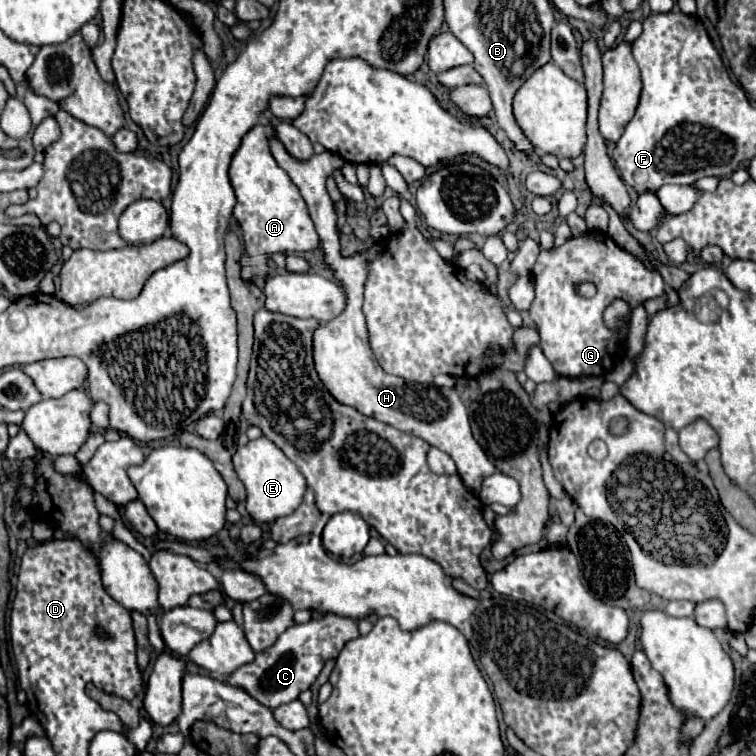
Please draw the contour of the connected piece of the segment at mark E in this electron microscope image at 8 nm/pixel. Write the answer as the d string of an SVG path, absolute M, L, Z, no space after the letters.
M268 438L250 440L234 454L234 468L246 486L246 510L256 524L274 522L282 516L290 516L302 502L306 492L306 480L292 460Z

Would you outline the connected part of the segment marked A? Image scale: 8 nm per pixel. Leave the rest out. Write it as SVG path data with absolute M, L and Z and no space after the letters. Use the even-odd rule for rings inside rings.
M262 124L254 126L244 136L242 146L234 154L230 164L230 182L238 200L234 206L234 218L238 220L248 246L246 256L242 258L244 280L266 278L268 260L276 252L306 252L318 246L320 240L306 204L290 176L276 164L268 138L262 136Z

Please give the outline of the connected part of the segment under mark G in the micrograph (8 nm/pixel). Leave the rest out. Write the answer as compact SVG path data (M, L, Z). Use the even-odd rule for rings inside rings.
M586 232L580 238L570 238L562 248L558 250L542 250L534 268L532 268L532 278L536 286L536 298L530 306L530 318L534 320L538 332L540 332L540 348L544 356L550 360L554 370L562 376L604 376L614 368L620 342L622 342L622 352L624 352L624 336L628 334L630 322L626 322L622 328L612 330L604 324L604 310L616 300L622 298L628 302L630 312L644 304L648 298L656 298L664 294L664 280L658 270L648 268L640 258L634 254L622 250L608 234L604 232ZM578 282L592 282L596 284L598 292L594 298L582 298L576 294L576 284Z

